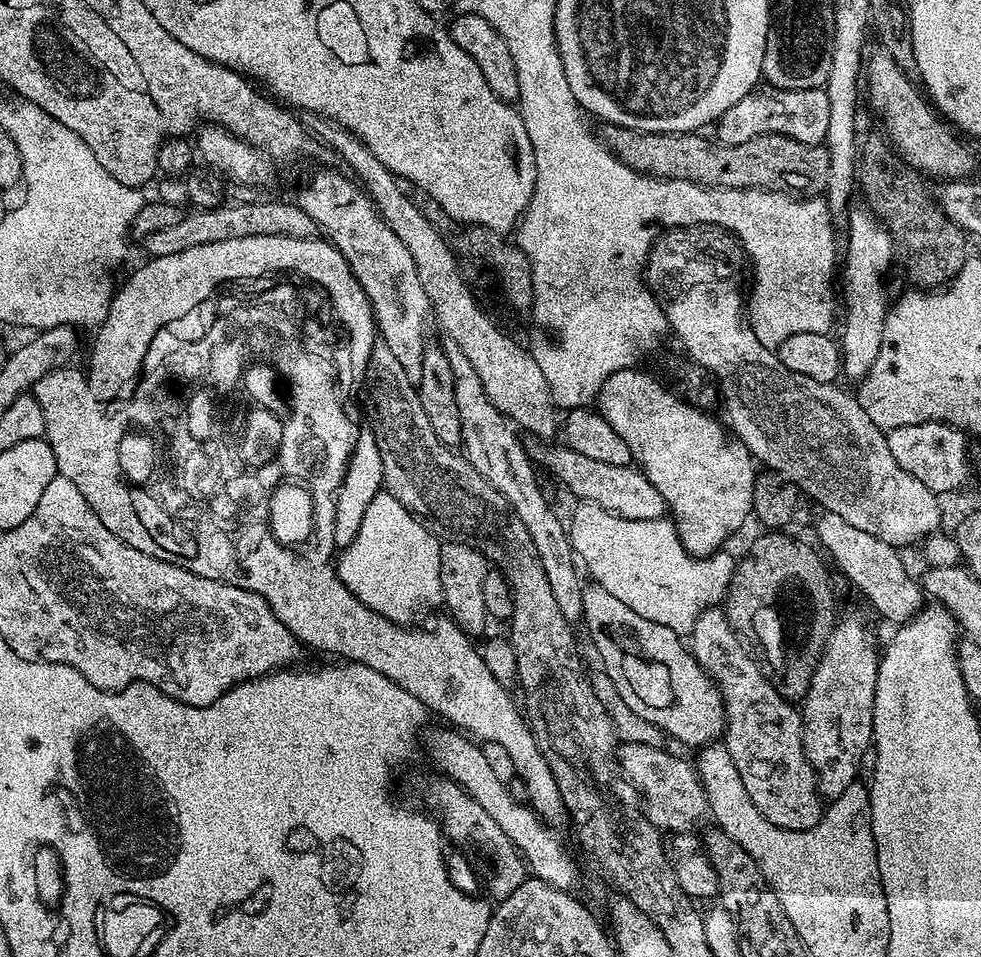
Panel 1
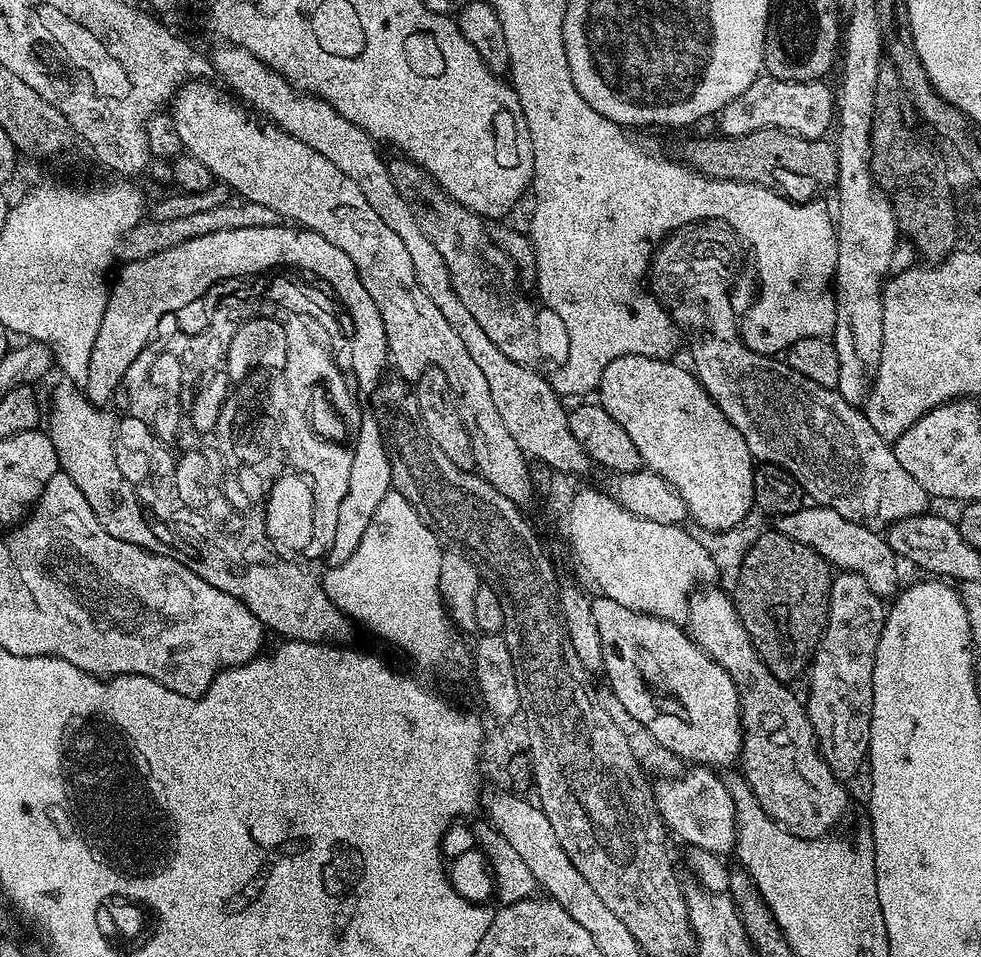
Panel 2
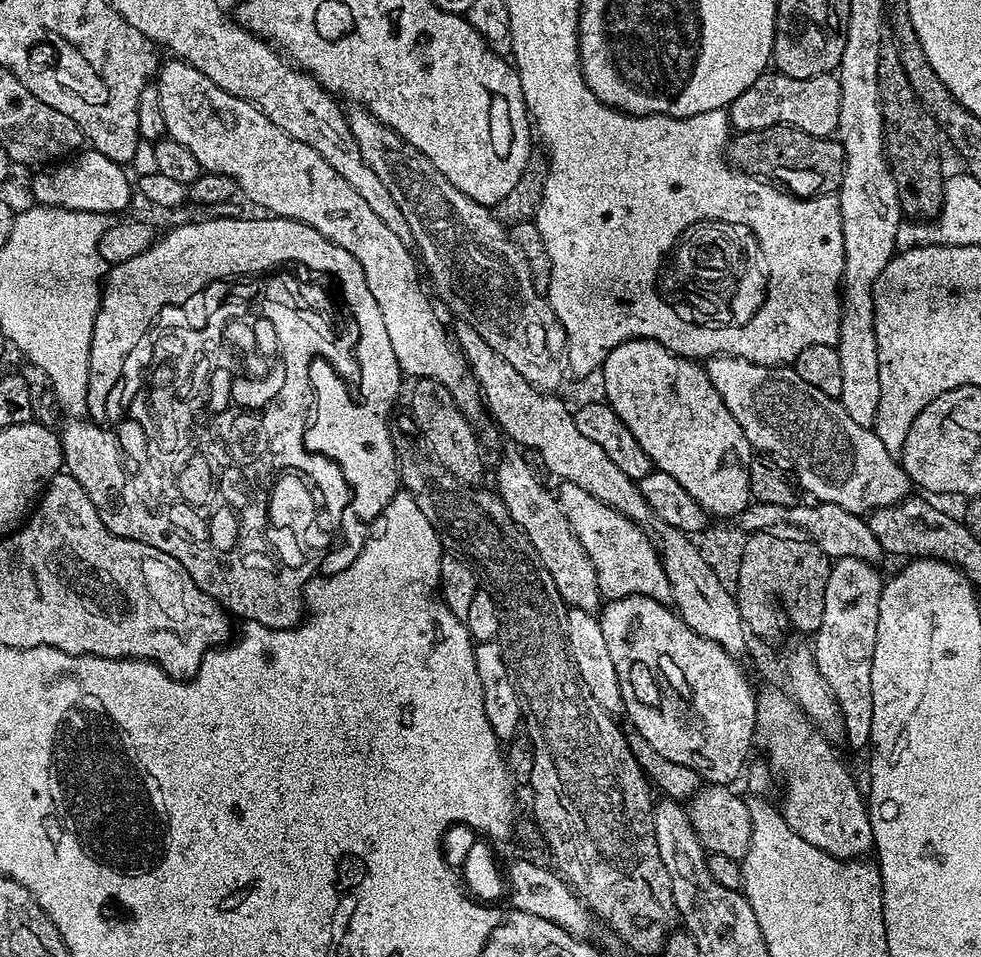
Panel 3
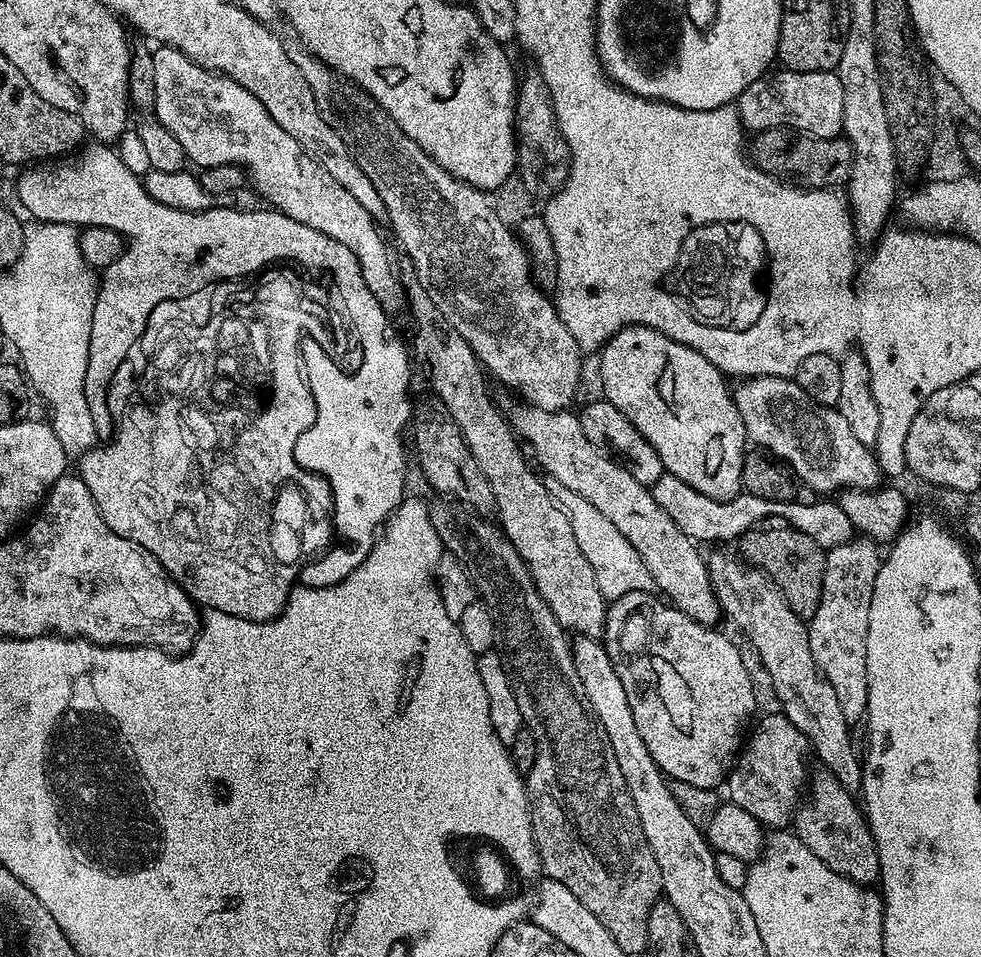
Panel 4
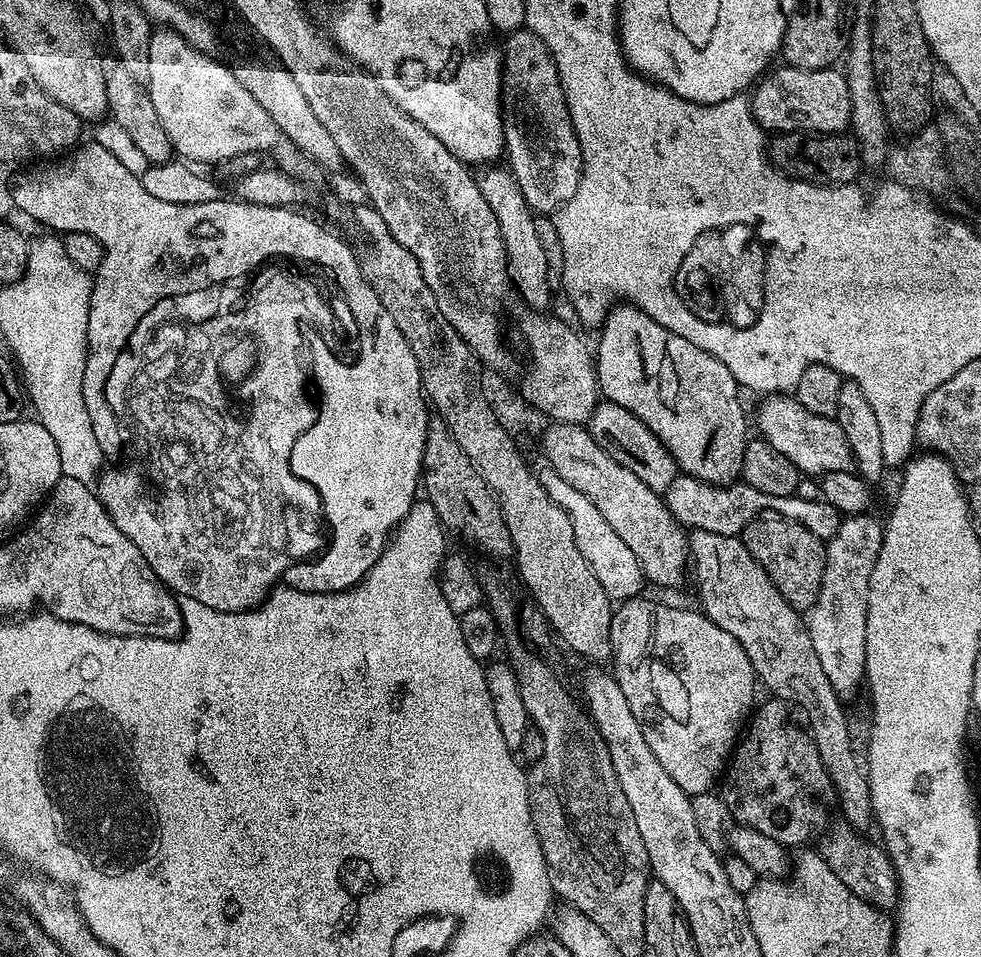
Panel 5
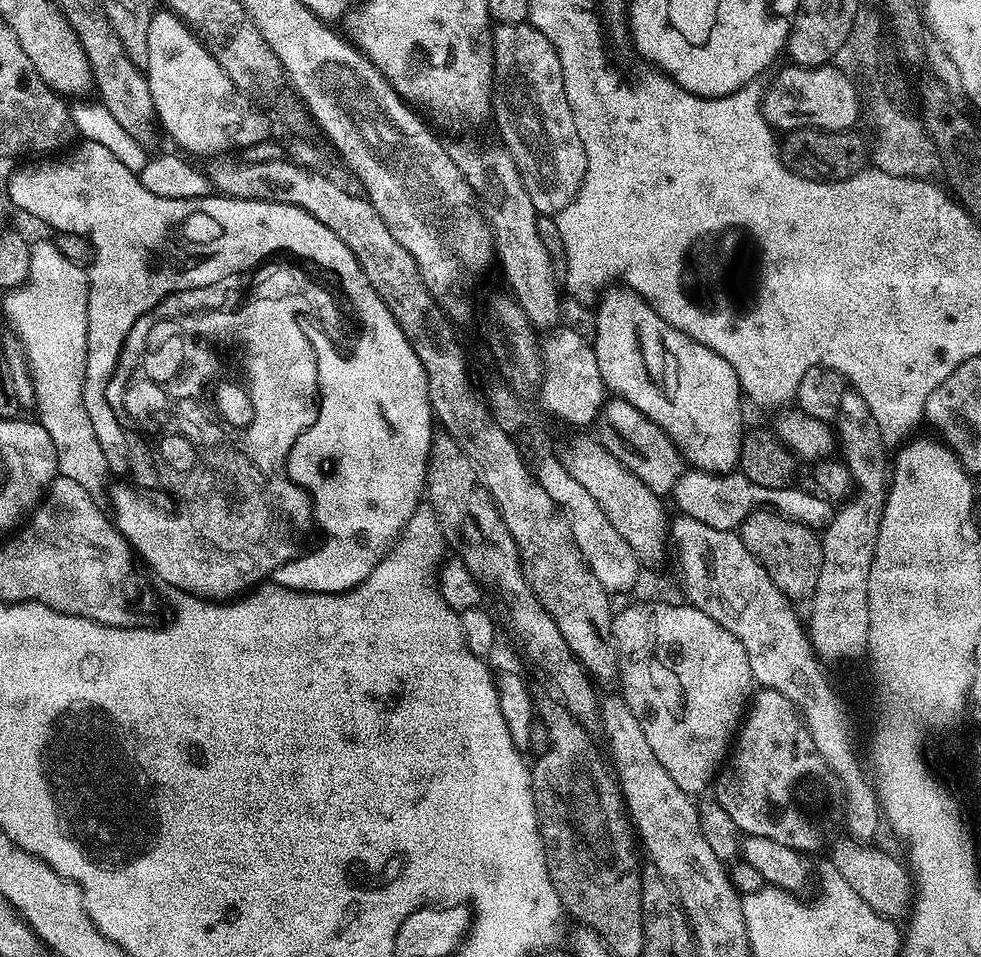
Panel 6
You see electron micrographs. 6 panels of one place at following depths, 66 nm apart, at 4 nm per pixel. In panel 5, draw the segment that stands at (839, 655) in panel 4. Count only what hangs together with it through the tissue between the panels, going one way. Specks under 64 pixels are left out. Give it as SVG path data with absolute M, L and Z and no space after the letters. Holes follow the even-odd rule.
M872 514L845 515L836 533L826 542L822 586L806 616L814 654L818 654L818 662L822 662L826 678L830 678L830 686L834 686L837 696L844 702L848 702L866 680L868 583L883 541L883 523L879 519L876 521Z

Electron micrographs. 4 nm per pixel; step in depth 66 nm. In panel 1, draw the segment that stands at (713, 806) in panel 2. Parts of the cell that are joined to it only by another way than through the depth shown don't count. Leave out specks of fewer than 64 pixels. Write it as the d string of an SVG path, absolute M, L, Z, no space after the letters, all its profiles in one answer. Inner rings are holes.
M620 744L618 764L621 769L624 767L629 782L644 791L644 804L648 807L646 819L654 827L668 834L692 832L695 824L703 816L709 815L708 796L704 793L704 786L700 782L700 776L695 767L664 751L663 747Z

